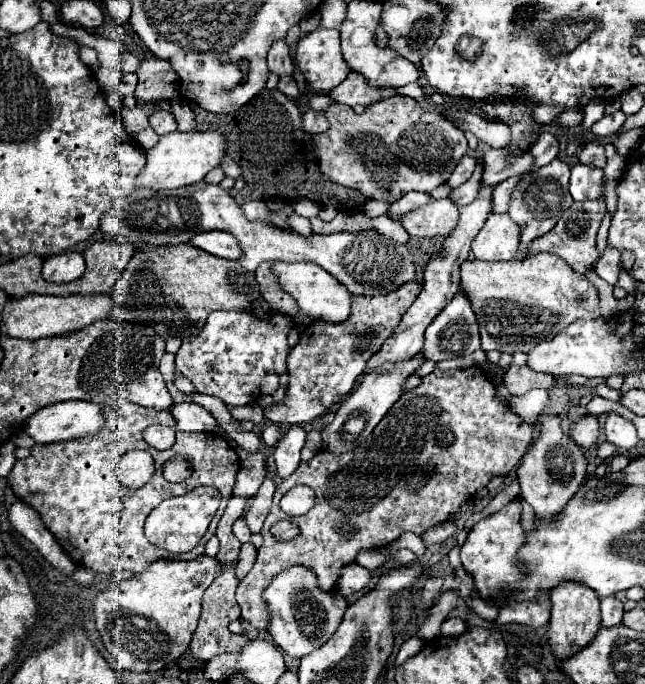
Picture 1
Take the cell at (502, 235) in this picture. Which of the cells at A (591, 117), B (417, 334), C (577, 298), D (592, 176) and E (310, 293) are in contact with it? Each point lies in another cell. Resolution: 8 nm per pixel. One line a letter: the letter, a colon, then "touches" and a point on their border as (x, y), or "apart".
A: apart
B: touches (479, 231)
C: touches (493, 260)
D: apart
E: apart

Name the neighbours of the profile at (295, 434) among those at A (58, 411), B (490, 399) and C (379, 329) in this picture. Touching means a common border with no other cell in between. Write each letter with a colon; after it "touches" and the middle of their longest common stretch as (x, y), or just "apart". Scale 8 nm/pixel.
A: apart
B: touches (293, 471)
C: touches (293, 425)

